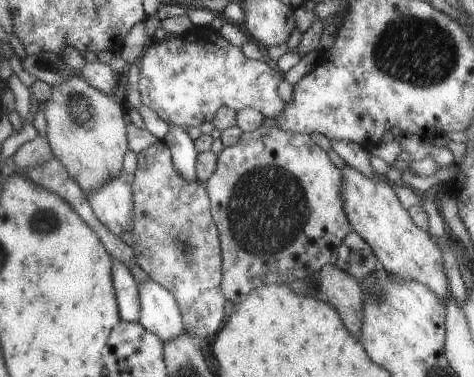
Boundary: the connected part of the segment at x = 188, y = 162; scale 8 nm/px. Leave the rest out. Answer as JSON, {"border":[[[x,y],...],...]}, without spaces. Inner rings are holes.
{"border":[[[170,125],[163,136],[164,141],[171,151],[171,161],[175,169],[184,179],[195,178],[195,160],[198,153],[195,151],[194,141],[182,127]]]}

